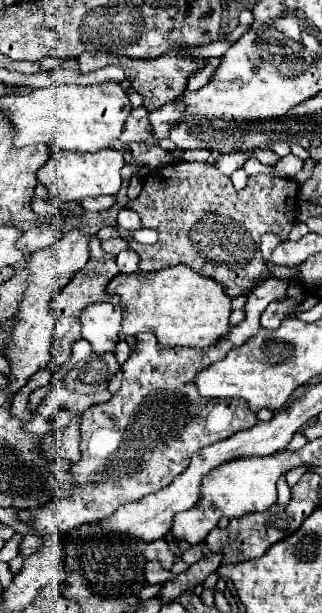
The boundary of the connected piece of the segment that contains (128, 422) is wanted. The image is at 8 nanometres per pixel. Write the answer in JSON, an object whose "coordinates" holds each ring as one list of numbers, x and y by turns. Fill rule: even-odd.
{"coordinates":[[270,277,248,295,244,305,246,319,232,327,226,337,210,347,160,347,152,331,138,333,128,361,122,365,122,387,110,401,90,407,80,421,82,457,74,467,78,495,74,499,54,499,42,509,32,511,38,535,54,535,72,531,84,523,110,517,122,503,142,499,172,483,172,479,188,465,194,451,218,443,234,431,256,423,256,415,246,411,246,403,238,407,230,401,200,397,192,377,200,373,200,363,212,363,230,349,246,343,258,333,262,311,272,301,286,299,288,281]]}

